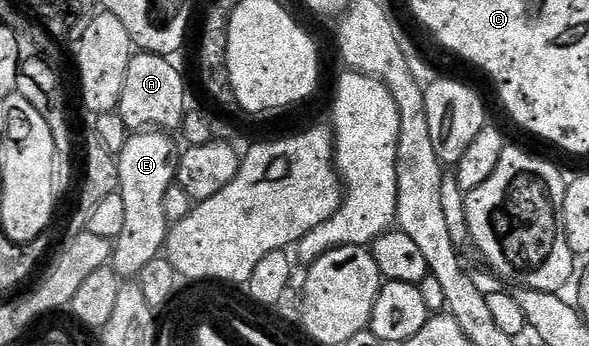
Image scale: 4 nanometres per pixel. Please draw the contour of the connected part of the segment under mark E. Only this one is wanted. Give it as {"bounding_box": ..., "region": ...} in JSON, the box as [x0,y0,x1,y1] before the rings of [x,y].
{"bounding_box":[111,131,179,280],"region":[[[138,131],[127,136],[124,147],[117,154],[118,192],[124,200],[124,226],[115,238],[111,252],[111,266],[114,273],[123,280],[137,278],[148,262],[158,257],[165,248],[170,222],[164,215],[164,191],[174,184],[178,172],[179,146],[176,147],[171,134],[164,131]]]}

